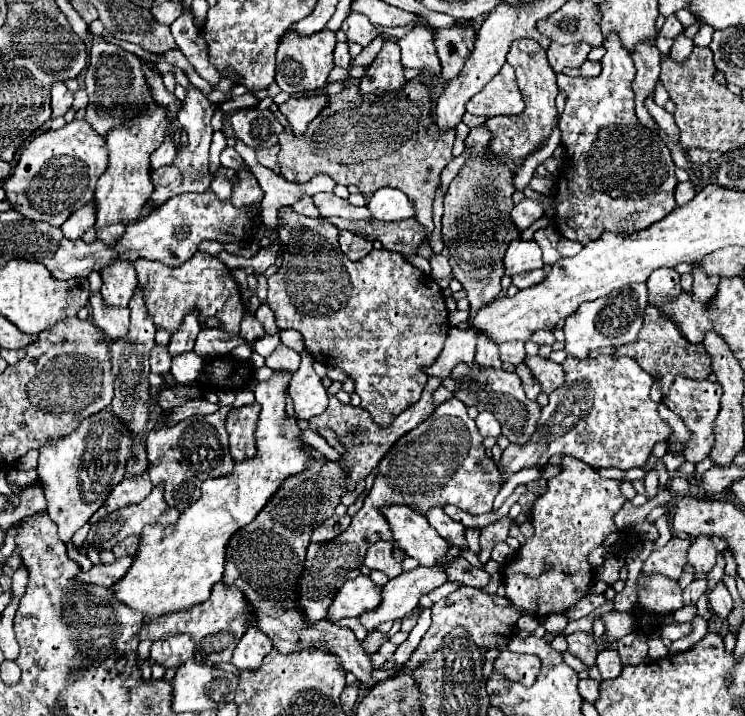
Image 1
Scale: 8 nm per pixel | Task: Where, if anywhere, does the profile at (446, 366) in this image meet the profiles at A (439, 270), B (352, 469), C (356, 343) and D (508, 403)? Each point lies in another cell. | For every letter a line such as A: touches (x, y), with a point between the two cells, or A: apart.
A: apart
B: touches (435, 375)
C: touches (437, 355)
D: touches (456, 366)

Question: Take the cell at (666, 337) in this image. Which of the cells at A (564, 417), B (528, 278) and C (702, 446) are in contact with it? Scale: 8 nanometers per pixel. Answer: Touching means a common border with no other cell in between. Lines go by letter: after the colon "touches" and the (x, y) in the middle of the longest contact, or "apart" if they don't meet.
A: touches (638, 364)
B: apart
C: touches (683, 377)

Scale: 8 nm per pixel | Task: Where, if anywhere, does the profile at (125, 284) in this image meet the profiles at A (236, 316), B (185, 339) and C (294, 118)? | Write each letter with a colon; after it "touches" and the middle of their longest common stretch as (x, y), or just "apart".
A: touches (135, 274)
B: apart
C: apart

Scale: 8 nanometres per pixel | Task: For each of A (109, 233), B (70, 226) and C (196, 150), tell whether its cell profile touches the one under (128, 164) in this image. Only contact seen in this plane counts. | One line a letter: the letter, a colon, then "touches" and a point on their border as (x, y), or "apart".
A: touches (111, 225)
B: touches (95, 213)
C: touches (152, 185)

